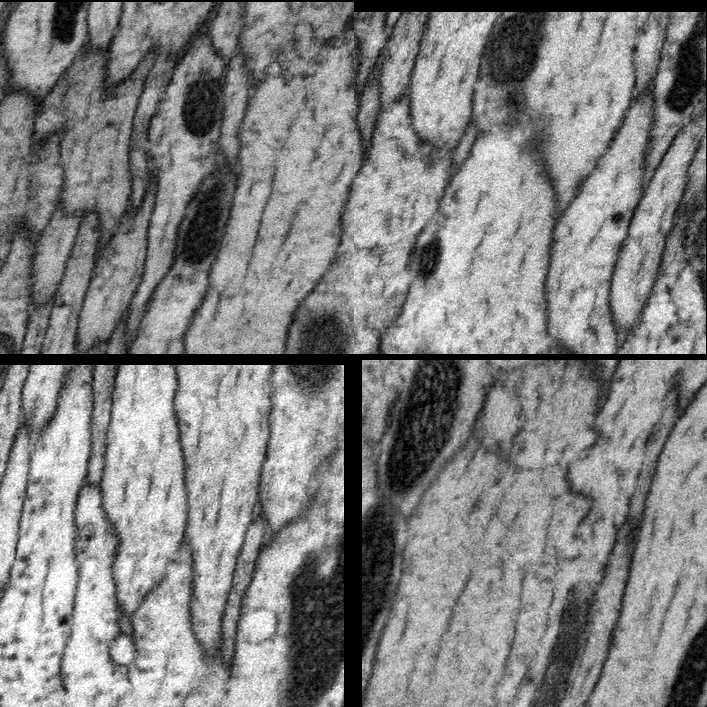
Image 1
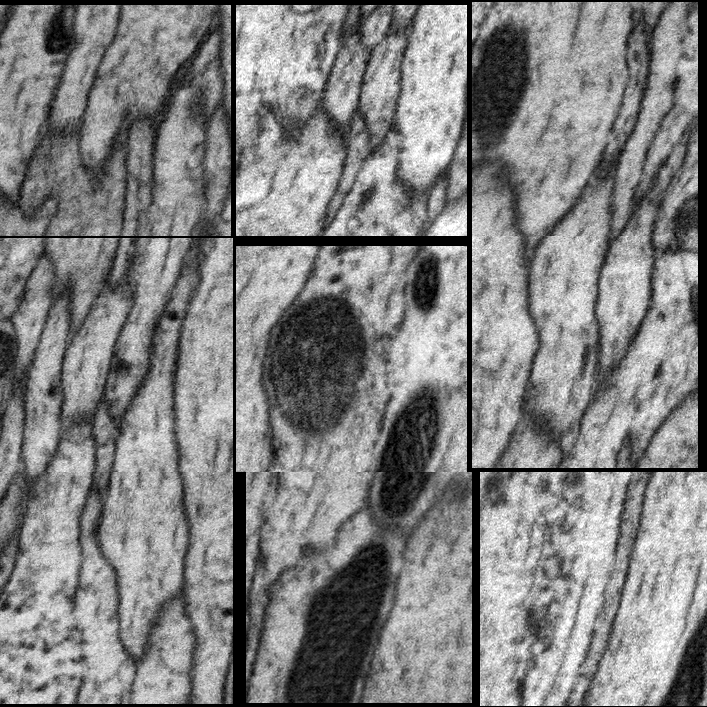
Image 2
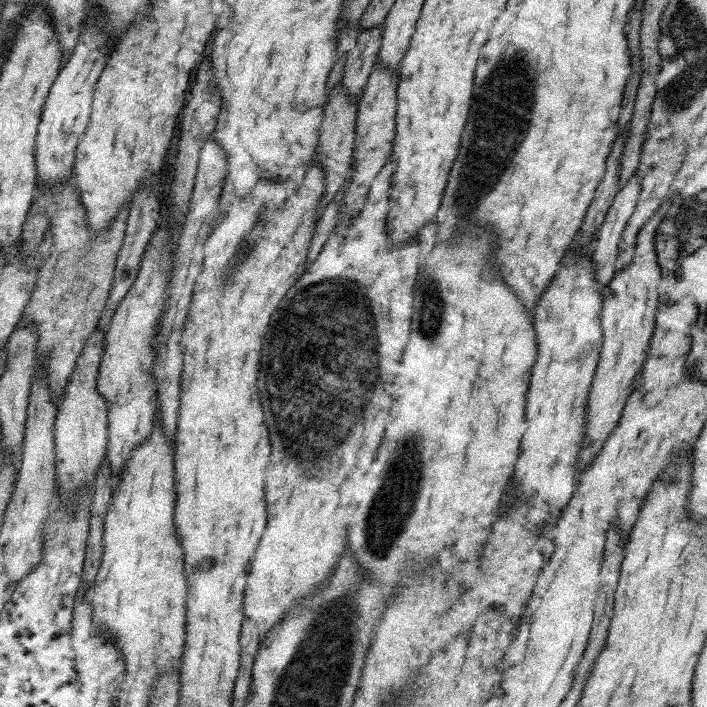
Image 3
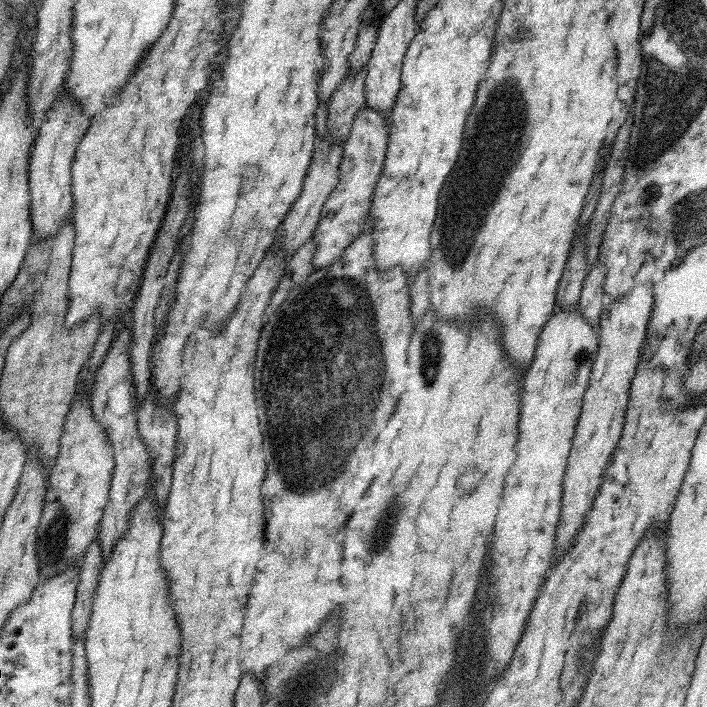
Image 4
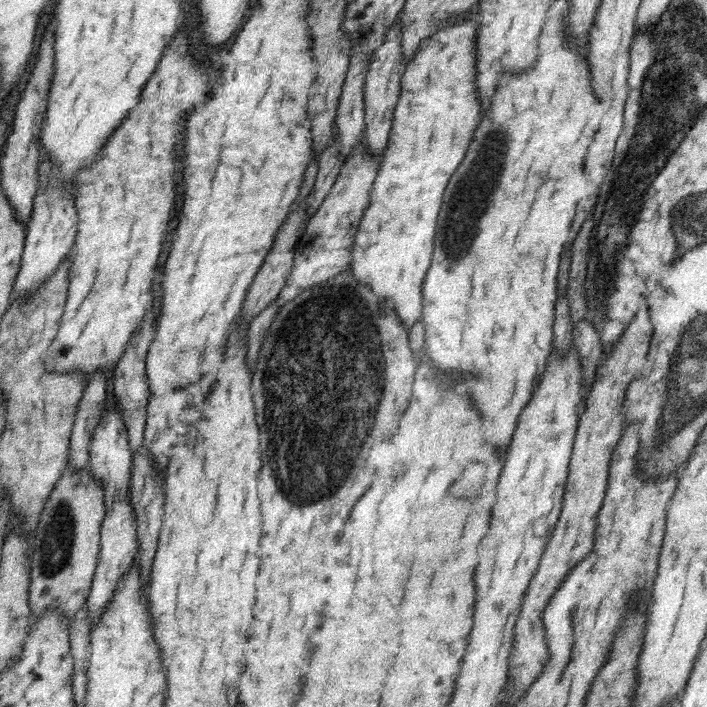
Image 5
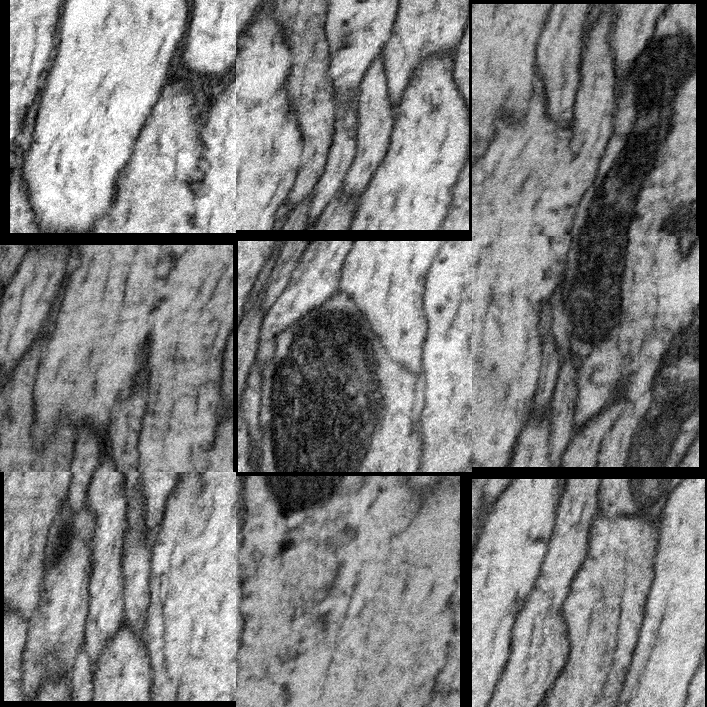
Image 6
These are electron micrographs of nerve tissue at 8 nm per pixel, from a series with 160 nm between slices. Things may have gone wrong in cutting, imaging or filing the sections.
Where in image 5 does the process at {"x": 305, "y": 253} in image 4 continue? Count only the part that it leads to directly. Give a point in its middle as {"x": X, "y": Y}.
{"x": 258, "y": 330}

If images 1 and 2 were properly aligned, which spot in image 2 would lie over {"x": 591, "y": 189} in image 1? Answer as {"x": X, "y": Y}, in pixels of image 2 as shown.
{"x": 584, "y": 179}

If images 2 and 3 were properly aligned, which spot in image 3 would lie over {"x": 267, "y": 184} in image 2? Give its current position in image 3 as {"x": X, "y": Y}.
{"x": 272, "y": 179}

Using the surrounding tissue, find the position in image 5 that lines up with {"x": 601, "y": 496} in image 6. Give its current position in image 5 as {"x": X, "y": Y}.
{"x": 603, "y": 488}

